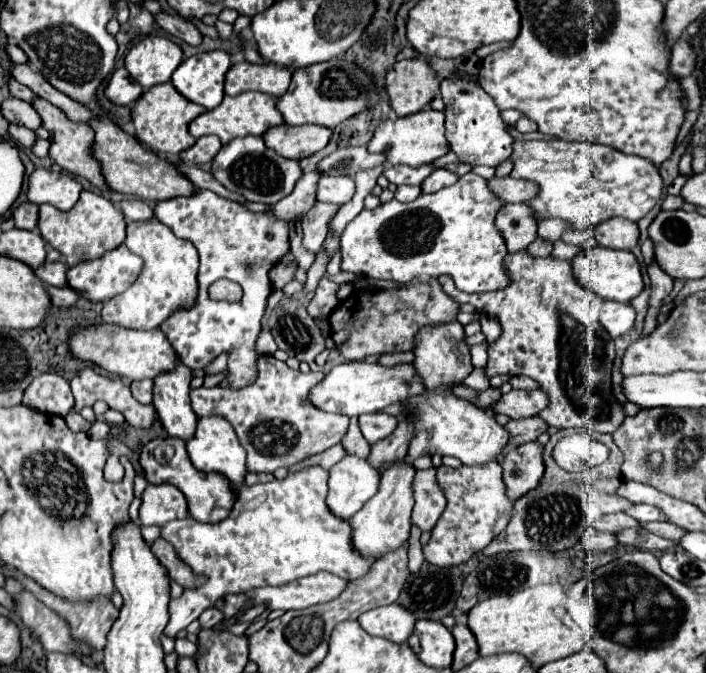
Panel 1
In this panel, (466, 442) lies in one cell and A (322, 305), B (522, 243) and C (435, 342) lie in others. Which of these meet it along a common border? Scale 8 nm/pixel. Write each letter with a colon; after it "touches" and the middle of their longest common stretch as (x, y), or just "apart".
A: apart
B: apart
C: touches (437, 390)

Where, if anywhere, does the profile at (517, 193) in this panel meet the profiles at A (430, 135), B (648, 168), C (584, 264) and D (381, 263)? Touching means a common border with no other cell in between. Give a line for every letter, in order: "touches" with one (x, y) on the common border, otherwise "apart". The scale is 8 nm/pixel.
A: apart
B: touches (529, 181)
C: apart
D: touches (494, 193)

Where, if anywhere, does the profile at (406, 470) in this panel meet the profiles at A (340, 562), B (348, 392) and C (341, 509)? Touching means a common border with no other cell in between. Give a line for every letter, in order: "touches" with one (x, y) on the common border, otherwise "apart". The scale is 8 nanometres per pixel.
A: touches (353, 546)
B: apart
C: touches (370, 497)

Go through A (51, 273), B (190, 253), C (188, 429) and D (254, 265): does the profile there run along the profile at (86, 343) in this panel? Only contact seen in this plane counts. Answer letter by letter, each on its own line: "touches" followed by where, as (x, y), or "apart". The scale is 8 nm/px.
A: apart
B: touches (127, 328)
C: touches (168, 371)
D: touches (170, 343)

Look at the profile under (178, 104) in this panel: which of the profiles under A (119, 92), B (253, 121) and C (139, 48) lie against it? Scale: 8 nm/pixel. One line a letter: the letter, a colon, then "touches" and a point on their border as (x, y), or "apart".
A: touches (136, 99)
B: touches (188, 125)
C: touches (156, 85)

